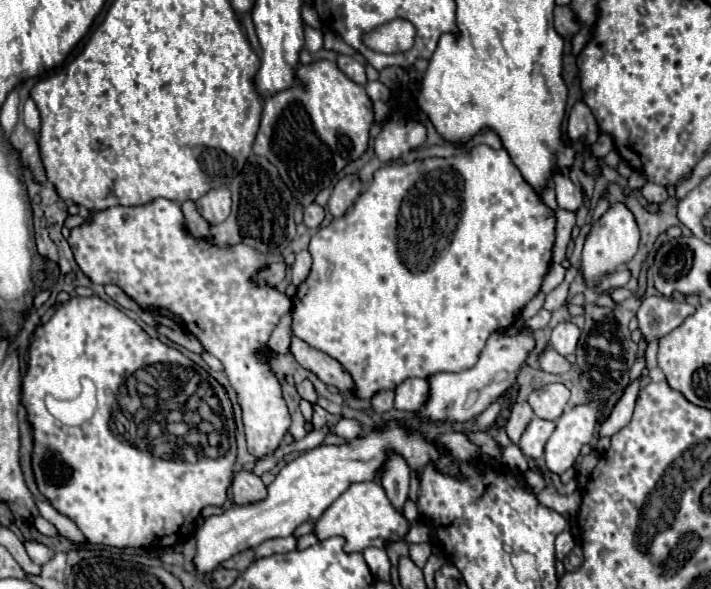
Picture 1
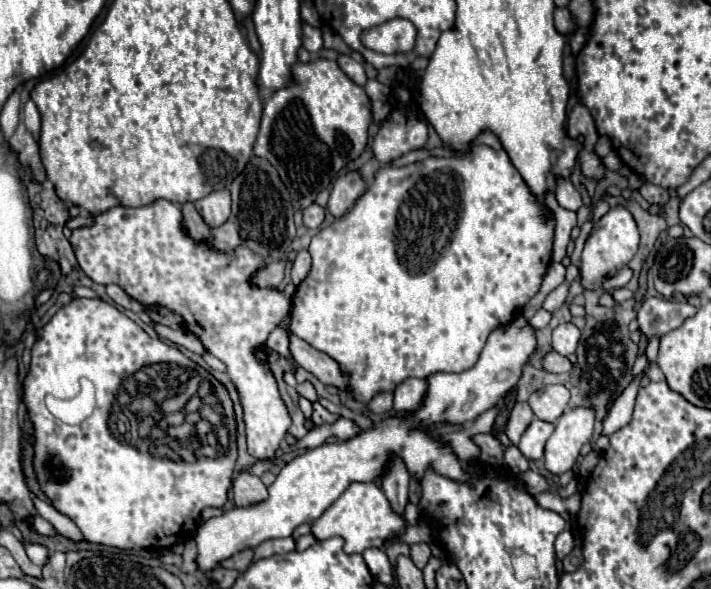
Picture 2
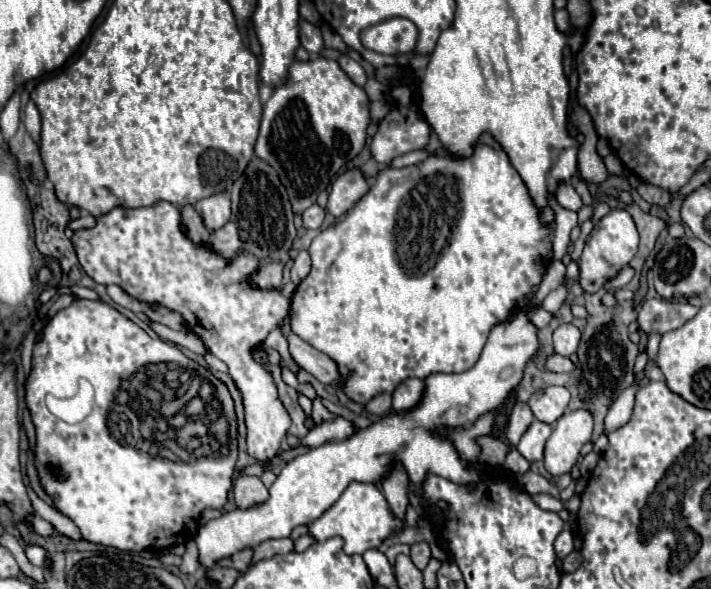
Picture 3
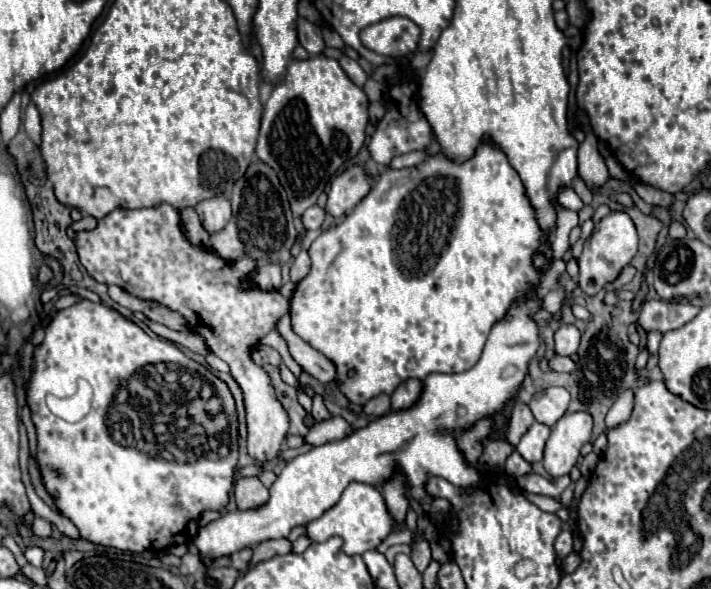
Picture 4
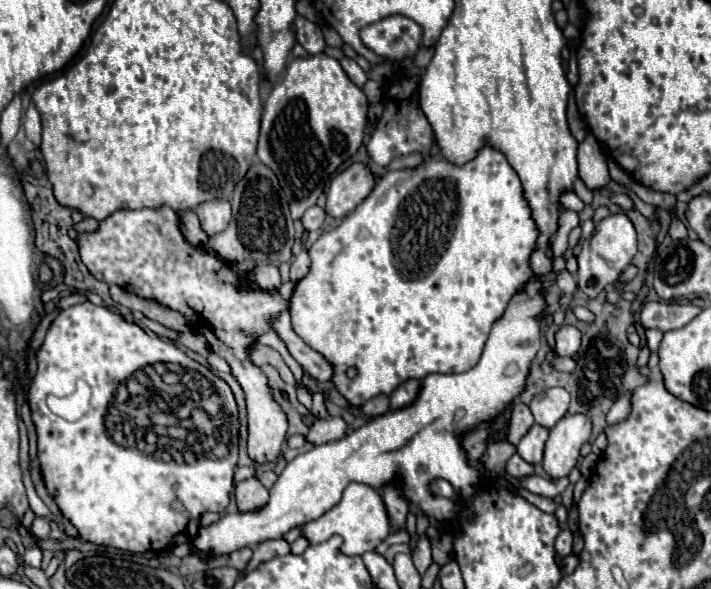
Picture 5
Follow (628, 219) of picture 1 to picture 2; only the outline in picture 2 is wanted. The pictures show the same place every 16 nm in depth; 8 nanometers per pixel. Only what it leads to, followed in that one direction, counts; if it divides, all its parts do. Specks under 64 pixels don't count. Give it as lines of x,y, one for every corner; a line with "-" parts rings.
614,206
610,208
594,226
592,232
584,244
584,252
582,252
582,262
580,262
580,274
582,274
582,284
588,290
598,290
602,284
602,278
608,274
614,274
620,266
624,266
626,262
632,260
632,256
638,250
638,228
636,222
632,218
632,214
622,206

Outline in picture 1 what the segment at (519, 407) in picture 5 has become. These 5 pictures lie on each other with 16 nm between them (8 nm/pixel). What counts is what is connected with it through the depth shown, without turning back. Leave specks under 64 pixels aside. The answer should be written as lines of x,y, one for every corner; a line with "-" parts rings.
516,402
512,406
512,412
510,412
508,420
506,420
506,432
508,432
508,436
510,436
510,440
514,444
518,444
522,432
526,430
526,426
530,424
532,418
534,418
534,412
532,412
528,402

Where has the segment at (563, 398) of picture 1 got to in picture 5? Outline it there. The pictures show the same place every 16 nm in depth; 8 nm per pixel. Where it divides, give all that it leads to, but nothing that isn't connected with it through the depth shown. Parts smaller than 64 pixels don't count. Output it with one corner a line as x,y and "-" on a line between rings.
548,388
532,398
530,410
538,424
552,428
566,414
568,404
570,404
570,394
564,388

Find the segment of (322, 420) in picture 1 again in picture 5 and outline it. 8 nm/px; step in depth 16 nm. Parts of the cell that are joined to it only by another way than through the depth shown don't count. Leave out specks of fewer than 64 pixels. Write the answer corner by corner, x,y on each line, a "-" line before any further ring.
313,392
312,394
312,408
311,412
315,418
324,418
329,414
327,412
326,406
324,405
324,396
320,392

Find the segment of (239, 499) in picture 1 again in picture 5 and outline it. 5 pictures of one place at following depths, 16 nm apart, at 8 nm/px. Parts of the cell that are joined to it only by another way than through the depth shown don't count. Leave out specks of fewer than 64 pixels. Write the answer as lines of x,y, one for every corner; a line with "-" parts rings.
246,478
234,486
238,510
258,510
268,502
268,490
262,486
258,478

